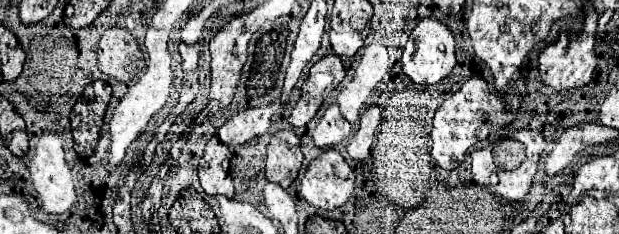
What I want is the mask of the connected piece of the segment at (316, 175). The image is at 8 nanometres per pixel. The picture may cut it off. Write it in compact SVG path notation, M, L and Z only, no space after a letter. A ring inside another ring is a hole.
M329 149L309 163L301 181L301 195L319 209L345 205L355 189L355 173L341 153Z

